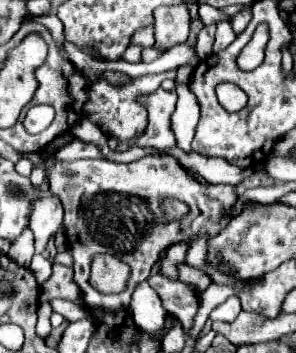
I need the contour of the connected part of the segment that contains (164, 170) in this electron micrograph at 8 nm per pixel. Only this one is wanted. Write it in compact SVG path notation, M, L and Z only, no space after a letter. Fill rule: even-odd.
M146 156L130 164L118 164L110 160L56 162L48 170L48 192L58 196L62 202L64 232L74 258L74 280L82 288L90 306L104 310L126 308L130 304L134 286L146 280L160 254L180 240L192 242L186 256L190 266L204 270L206 274L210 270L212 282L240 284L238 280L228 278L220 270L206 264L206 240L212 234L218 234L224 224L228 224L226 212L236 202L234 186L202 186L188 176L172 156ZM160 196L180 198L188 206L188 214L174 224L158 224L162 220L162 212L158 208ZM94 254L112 254L130 266L130 278L120 294L102 294L90 286L88 276Z

